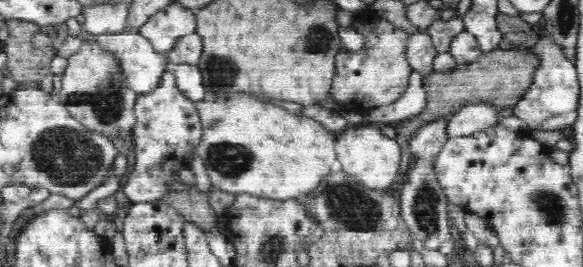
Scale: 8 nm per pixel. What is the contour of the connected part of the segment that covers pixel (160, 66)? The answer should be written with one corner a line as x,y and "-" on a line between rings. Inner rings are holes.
137,31
133,33
110,33
102,36
92,36
90,33
82,32
79,37
82,41
93,39
94,42
101,43
102,47
110,51
110,54
114,54
114,58
118,59
118,63
121,63
122,72
126,76
126,84
140,95
152,91
160,85
160,77
162,77
162,73
166,71
170,64
167,56
158,53
153,48
150,40
140,35

